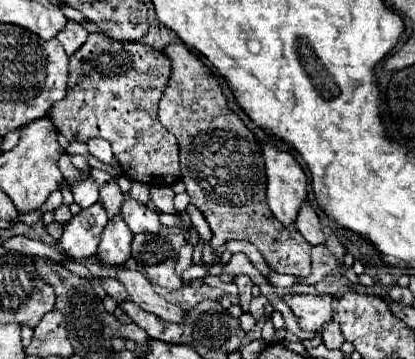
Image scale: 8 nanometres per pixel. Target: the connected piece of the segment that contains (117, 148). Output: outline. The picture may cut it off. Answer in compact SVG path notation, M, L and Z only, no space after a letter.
M90 34L86 44L72 54L70 58L70 78L72 84L64 100L56 104L62 124L66 128L58 128L58 132L68 142L88 142L90 138L104 138L112 144L112 152L122 166L122 172L136 182L144 184L158 184L158 186L172 186L180 178L180 164L178 164L178 140L168 134L168 130L158 122L158 102L170 78L170 60L142 42L116 42L104 34Z

